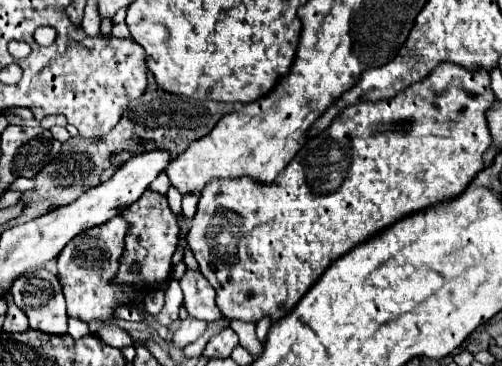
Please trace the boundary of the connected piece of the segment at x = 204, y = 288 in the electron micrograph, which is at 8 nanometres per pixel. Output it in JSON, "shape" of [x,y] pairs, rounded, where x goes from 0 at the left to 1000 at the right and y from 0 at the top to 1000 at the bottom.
{"shape":[[[373,735],[357,762],[357,779],[369,806],[365,833],[380,866],[412,883],[440,872],[436,844],[428,844],[428,790],[420,790],[416,768],[396,740]]]}

